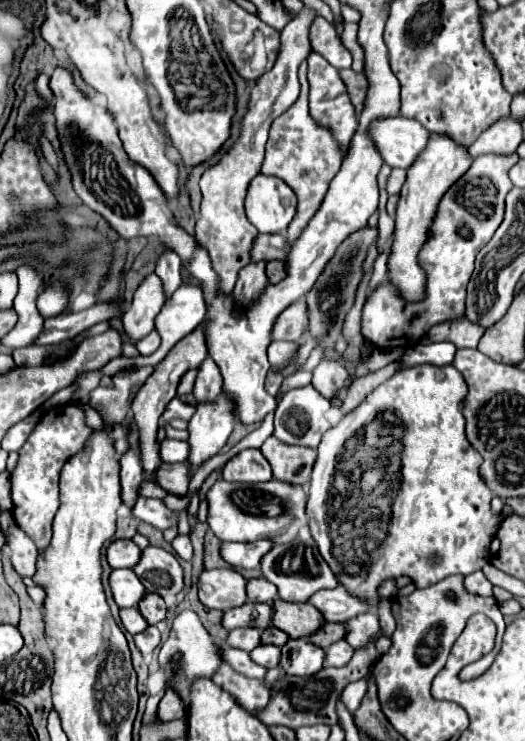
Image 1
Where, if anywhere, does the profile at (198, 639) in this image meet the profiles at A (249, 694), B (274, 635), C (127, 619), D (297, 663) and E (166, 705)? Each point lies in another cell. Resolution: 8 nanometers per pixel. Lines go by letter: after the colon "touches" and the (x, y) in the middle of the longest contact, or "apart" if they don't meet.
A: touches (217, 671)
B: apart
C: apart
D: apart
E: touches (179, 696)

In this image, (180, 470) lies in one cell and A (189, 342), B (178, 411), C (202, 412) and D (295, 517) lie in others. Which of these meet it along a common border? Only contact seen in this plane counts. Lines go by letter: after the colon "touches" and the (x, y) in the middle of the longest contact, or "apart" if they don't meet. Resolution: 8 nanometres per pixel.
A: touches (156, 472)
B: apart
C: touches (190, 464)
D: apart

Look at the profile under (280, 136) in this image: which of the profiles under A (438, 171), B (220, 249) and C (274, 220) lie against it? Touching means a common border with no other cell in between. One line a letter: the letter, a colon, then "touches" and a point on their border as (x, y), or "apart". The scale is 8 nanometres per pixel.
A: apart
B: touches (281, 114)
C: touches (291, 189)

